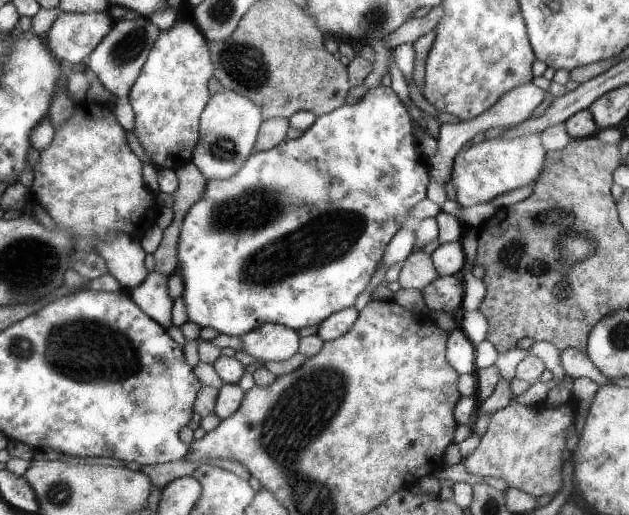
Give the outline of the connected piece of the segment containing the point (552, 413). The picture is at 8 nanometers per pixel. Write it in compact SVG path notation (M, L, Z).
M574 398L559 407L547 406L547 403L523 406L512 401L504 409L492 414L480 444L466 461L462 461L467 472L472 474L474 479L490 476L504 480L510 488L519 489L537 498L544 494L555 497L562 489L562 453L566 449L566 437L574 429L574 407L570 402L574 402Z

